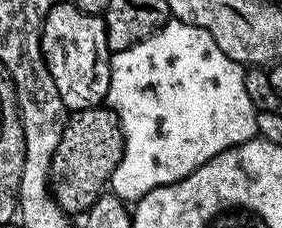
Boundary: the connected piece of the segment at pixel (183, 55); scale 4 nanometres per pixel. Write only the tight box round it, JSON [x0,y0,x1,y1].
[106,20,259,204]

